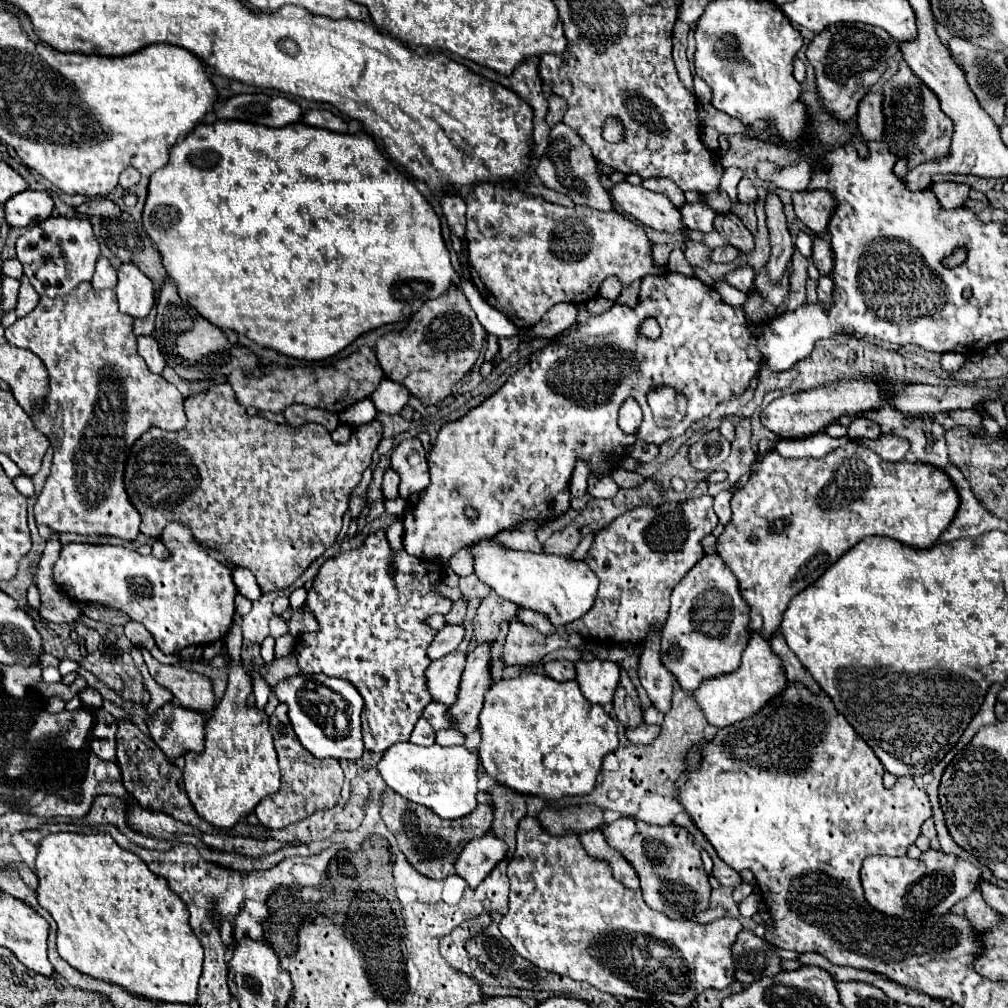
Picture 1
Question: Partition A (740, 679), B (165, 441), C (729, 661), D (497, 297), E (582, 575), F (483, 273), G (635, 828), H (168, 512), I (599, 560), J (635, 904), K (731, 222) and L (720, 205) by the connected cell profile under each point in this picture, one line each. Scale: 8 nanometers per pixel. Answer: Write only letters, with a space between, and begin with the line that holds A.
A
B H
C
D F
E
G
I
J
K
L

